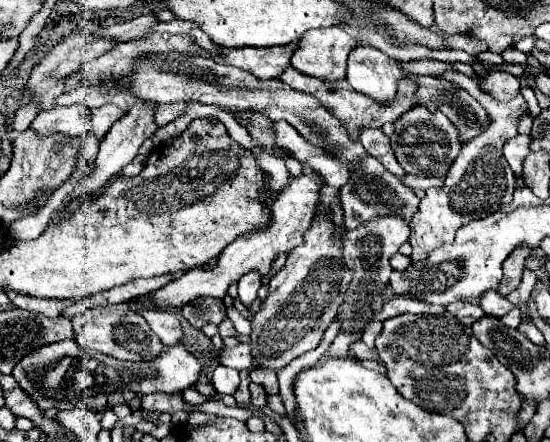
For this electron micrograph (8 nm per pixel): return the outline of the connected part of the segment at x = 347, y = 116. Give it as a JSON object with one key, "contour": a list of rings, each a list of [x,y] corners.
{"contour":[[[288,66],[288,70],[284,70],[280,80],[286,82],[294,90],[308,92],[308,94],[316,96],[326,108],[330,108],[334,112],[334,116],[338,116],[344,122],[344,126],[348,128],[348,134],[352,134],[352,140],[358,138],[358,130],[360,128],[364,128],[364,126],[380,128],[380,126],[384,126],[388,122],[396,122],[404,112],[414,108],[414,104],[416,104],[416,88],[418,88],[418,84],[414,80],[404,78],[404,80],[400,80],[400,86],[396,90],[396,98],[392,102],[388,102],[388,106],[380,106],[380,104],[372,102],[372,98],[364,98],[364,94],[358,94],[356,90],[352,90],[352,86],[348,86],[348,80],[320,82],[320,78],[308,78],[306,74],[300,74],[298,70],[292,70],[290,66]]]}

